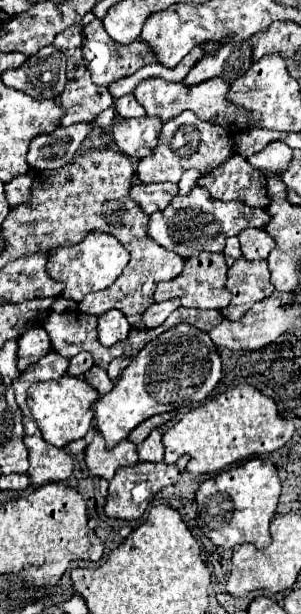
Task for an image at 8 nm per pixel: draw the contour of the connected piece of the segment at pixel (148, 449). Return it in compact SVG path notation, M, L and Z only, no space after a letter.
M154 429L140 445L138 445L138 455L140 455L140 461L152 461L152 463L158 463L162 461L164 457L164 447L162 447L162 433L160 429Z

